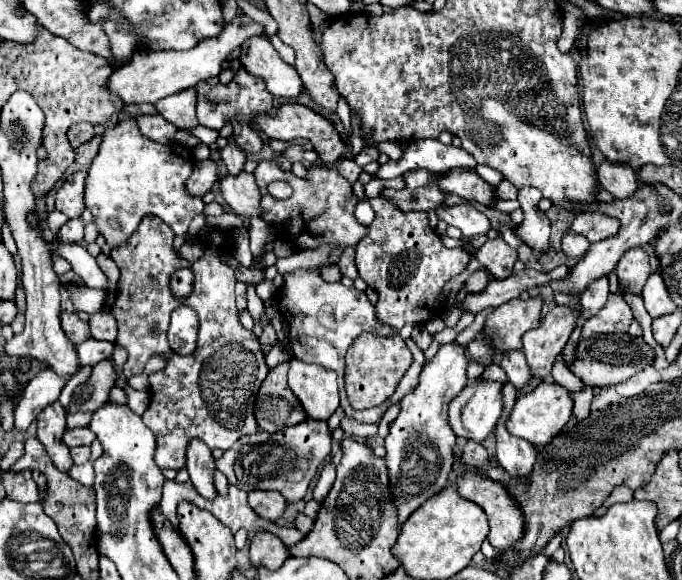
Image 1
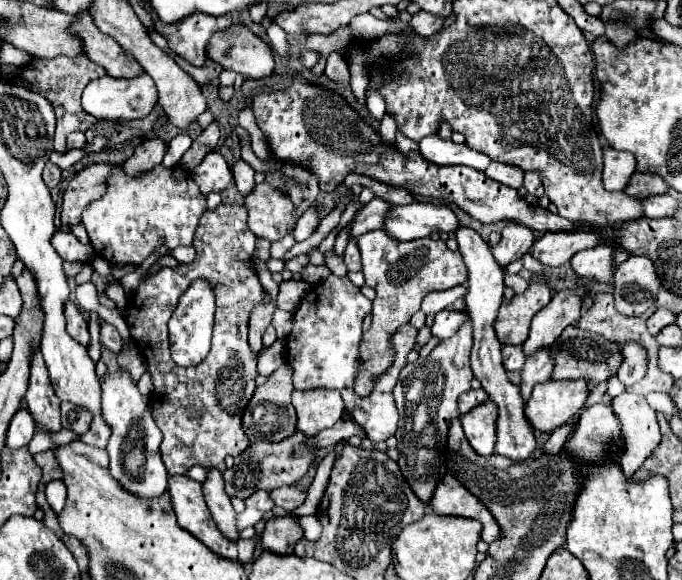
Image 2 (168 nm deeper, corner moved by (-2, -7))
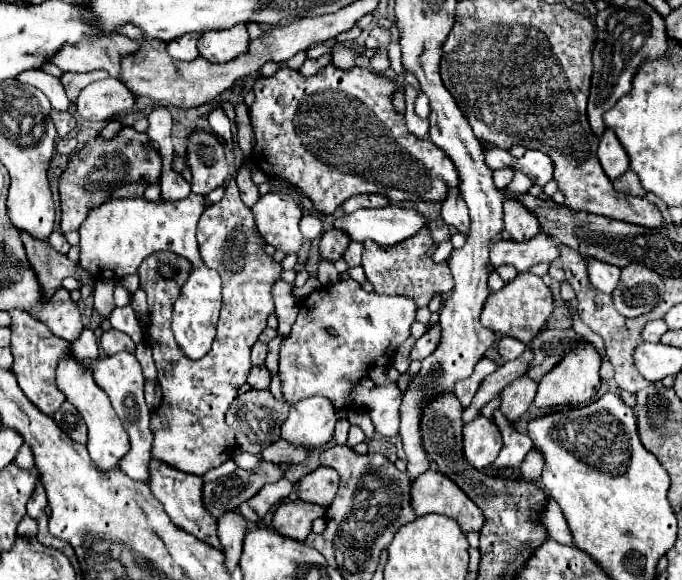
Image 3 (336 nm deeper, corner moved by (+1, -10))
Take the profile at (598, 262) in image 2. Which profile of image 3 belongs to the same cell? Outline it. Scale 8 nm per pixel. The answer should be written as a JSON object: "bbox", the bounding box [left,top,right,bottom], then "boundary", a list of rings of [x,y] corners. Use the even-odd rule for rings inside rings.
{"bbox":[586,259,620,293],"boundary":[[[586,259],[586,271],[588,271],[590,283],[602,293],[612,293],[620,277],[618,267],[612,267],[610,263],[604,263],[598,259]]]}

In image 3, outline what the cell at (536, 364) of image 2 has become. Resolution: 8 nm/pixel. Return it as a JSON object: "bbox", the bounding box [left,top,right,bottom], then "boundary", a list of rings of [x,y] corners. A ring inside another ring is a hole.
{"bbox":[500,375,536,421],"boundary":[[[520,375],[516,381],[512,381],[502,393],[500,393],[500,411],[508,417],[508,421],[516,421],[520,415],[528,411],[536,395],[536,381],[532,381],[528,375]]]}

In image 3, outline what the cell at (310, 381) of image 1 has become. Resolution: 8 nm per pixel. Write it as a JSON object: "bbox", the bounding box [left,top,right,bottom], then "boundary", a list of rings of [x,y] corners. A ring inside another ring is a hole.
{"bbox":[282,399,336,447],"boundary":[[[302,399],[290,405],[290,415],[282,425],[282,437],[296,445],[322,447],[332,441],[334,425],[336,411],[328,399]]]}

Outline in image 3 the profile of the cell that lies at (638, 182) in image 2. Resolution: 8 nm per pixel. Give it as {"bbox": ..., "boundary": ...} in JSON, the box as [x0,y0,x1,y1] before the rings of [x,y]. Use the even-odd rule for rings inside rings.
{"bbox":[614,171,646,197],"boundary":[[[626,171],[620,179],[616,179],[614,189],[620,193],[626,193],[626,195],[638,195],[638,197],[646,195],[646,189],[640,185],[638,175],[634,171]]]}

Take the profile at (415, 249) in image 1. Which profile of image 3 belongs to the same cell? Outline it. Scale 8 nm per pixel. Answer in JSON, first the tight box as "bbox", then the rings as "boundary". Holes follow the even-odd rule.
{"bbox":[362,231,452,307],"boundary":[[[422,231],[420,235],[406,239],[394,247],[382,247],[374,241],[364,241],[364,253],[362,253],[362,269],[366,273],[366,279],[374,285],[376,295],[404,295],[416,303],[416,307],[428,305],[434,293],[450,293],[452,273],[448,267],[448,261],[434,263],[432,255],[428,255],[432,247],[430,231]]]}

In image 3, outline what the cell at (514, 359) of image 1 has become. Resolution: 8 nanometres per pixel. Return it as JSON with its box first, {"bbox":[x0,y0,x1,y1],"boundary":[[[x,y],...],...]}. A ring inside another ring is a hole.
{"bbox":[498,337,524,361],"boundary":[[[502,337],[500,343],[498,343],[498,353],[504,361],[512,361],[516,359],[522,351],[524,351],[524,343],[518,341],[518,339],[512,339],[512,337]]]}

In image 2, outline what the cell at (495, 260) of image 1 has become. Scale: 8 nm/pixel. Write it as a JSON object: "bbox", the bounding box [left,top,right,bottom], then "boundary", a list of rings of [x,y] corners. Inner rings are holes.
{"bbox":[491,222,537,266],"boundary":[[[507,222],[505,230],[501,234],[503,234],[501,242],[491,248],[495,260],[501,266],[507,266],[509,262],[521,260],[521,256],[525,256],[529,252],[531,244],[537,238],[535,230],[531,230],[527,226],[521,226],[521,224],[511,224],[511,222]]]}

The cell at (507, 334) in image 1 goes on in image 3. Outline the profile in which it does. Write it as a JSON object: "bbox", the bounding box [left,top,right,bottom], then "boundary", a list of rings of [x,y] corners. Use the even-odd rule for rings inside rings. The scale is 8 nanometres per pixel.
{"bbox":[482,273,552,343],"boundary":[[[518,273],[518,277],[506,283],[504,289],[490,293],[482,311],[482,325],[492,329],[494,333],[508,335],[520,339],[522,343],[528,343],[550,319],[550,315],[552,315],[552,293],[544,285],[542,277],[532,273]]]}

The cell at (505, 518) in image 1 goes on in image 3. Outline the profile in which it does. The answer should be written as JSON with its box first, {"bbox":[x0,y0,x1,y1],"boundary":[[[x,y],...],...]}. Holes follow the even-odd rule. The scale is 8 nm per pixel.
{"bbox":[412,471,482,533],"boundary":[[[426,471],[412,481],[412,507],[416,515],[438,513],[460,523],[464,533],[482,531],[482,511],[440,471]]]}

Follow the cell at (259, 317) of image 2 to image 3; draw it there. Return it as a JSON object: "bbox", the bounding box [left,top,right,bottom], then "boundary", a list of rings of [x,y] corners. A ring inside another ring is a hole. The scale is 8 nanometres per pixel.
{"bbox":[252,341,268,365],"boundary":[[[256,341],[256,343],[252,345],[252,365],[262,365],[264,359],[266,359],[266,351],[268,351],[266,343]]]}

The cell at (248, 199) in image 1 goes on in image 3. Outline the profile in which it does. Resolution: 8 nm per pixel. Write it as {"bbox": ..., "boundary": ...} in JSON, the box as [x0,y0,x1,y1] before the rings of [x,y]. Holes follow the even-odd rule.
{"bbox":[252,191,302,253],"boundary":[[[270,191],[258,199],[252,213],[256,229],[268,245],[284,253],[298,253],[302,245],[302,233],[298,229],[302,207],[296,195],[288,191]]]}

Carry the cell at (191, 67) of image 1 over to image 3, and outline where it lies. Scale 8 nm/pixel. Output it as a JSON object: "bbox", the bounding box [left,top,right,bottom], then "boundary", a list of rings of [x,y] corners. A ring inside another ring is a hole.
{"bbox":[76,77,138,121],"boundary":[[[108,77],[84,87],[76,101],[76,109],[80,117],[88,121],[110,121],[114,115],[132,111],[136,99],[138,97],[128,91],[122,81]]]}

